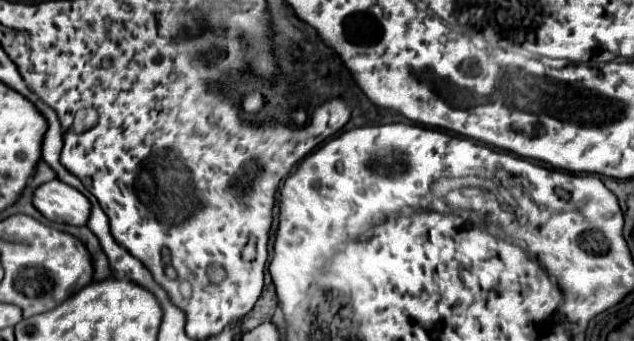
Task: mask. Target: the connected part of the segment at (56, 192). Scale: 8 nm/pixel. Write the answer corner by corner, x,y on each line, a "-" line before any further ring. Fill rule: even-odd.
50,180
36,188
34,206
52,222
62,222
70,226
86,226
90,214
88,198
76,188
56,180

